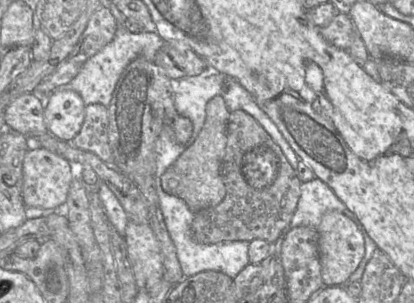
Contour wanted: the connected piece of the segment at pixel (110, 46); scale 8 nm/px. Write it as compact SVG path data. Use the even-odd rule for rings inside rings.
M124 25L118 26L113 40L105 45L97 54L88 59L77 76L68 83L83 99L84 104L110 104L115 86L124 69L136 58L144 57L154 61L156 52L165 44L165 41L153 32L132 33Z

